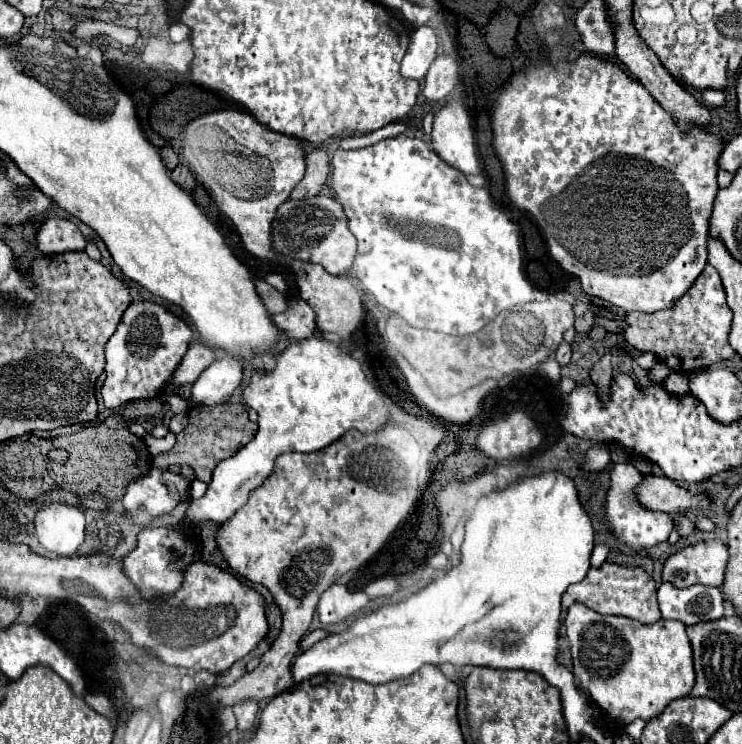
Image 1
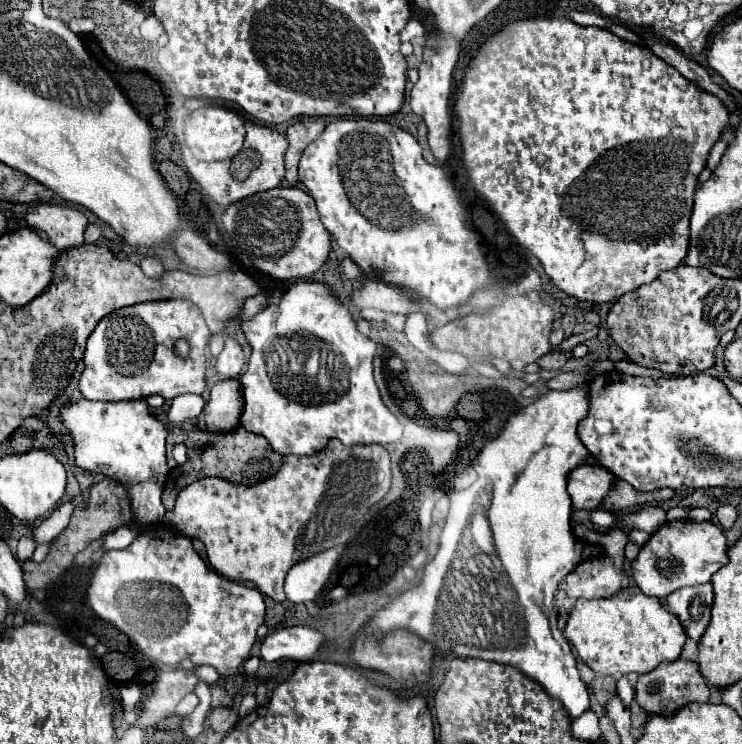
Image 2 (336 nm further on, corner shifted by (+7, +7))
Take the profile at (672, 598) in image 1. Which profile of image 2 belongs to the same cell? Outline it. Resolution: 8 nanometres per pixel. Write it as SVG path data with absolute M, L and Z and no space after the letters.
M711 584L695 586L695 588L679 588L665 598L665 606L673 612L689 638L699 640L711 620L711 604L713 604L713 588Z

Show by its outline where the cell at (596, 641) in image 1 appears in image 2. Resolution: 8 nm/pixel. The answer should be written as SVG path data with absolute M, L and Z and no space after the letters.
M637 584L607 600L577 600L565 626L565 638L595 674L613 678L631 672L645 674L663 662L675 662L687 640L679 618L665 610L661 600L645 596Z

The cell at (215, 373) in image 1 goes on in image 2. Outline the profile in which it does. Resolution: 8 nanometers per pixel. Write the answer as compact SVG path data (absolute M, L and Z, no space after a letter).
M227 338L223 352L217 356L217 364L215 364L217 374L225 378L235 378L239 376L243 364L245 364L245 358L243 358L243 350L239 342L233 338Z

